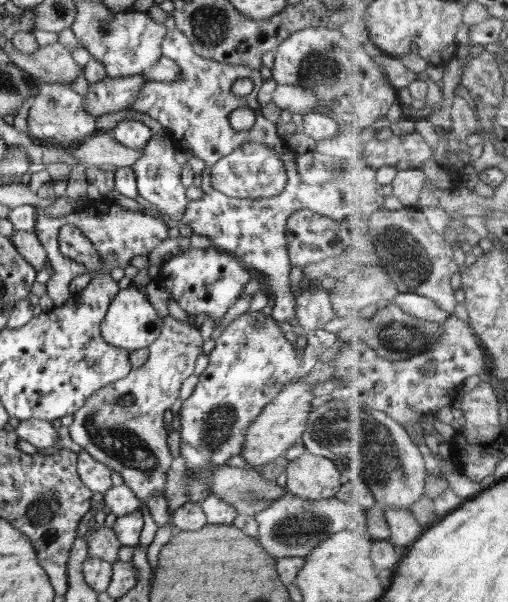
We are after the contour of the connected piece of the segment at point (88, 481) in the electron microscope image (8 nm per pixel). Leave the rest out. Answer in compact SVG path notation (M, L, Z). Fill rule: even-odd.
M82 449L77 454L76 467L80 479L93 493L104 494L105 491L108 491L108 488L112 487L111 469L96 461L88 452Z

